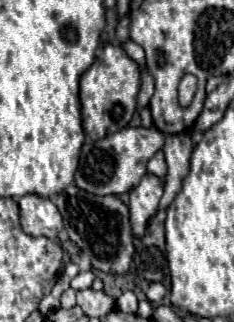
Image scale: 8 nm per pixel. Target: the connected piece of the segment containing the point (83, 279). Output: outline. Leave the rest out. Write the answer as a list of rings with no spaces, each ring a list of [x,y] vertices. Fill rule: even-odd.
[[[91,270],[80,271],[78,275],[71,280],[70,286],[75,290],[90,288],[95,278]]]

